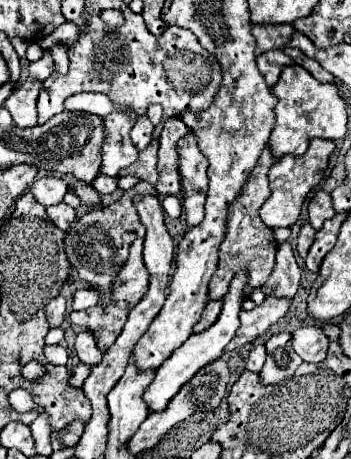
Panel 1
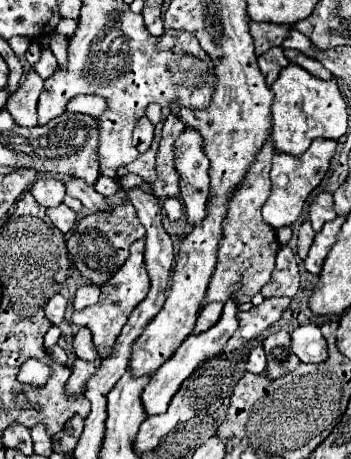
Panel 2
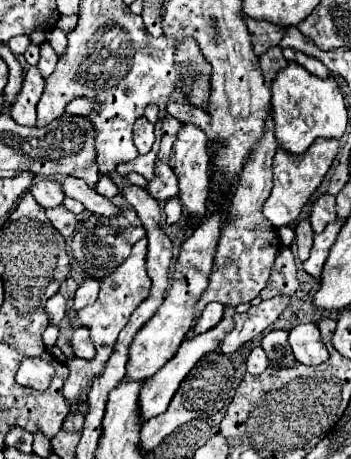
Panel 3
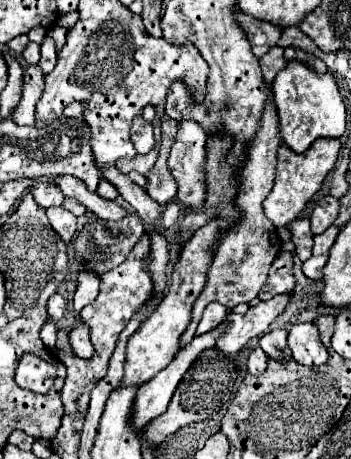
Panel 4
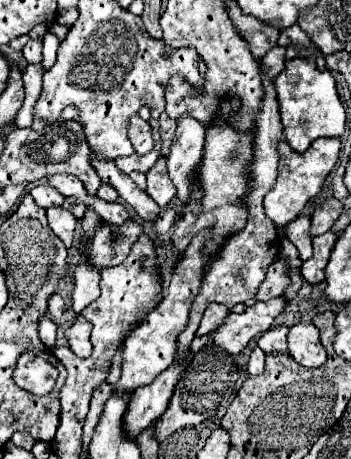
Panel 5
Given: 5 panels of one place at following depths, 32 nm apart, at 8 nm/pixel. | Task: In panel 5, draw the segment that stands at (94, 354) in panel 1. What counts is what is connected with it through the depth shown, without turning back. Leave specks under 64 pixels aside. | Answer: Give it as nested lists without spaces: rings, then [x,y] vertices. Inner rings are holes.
[[[78,316],[76,322],[66,330],[68,346],[70,346],[70,348],[74,350],[74,354],[80,356],[80,358],[88,358],[88,356],[92,354],[90,332],[92,332],[92,324],[88,324],[88,320],[84,320],[82,316]]]

